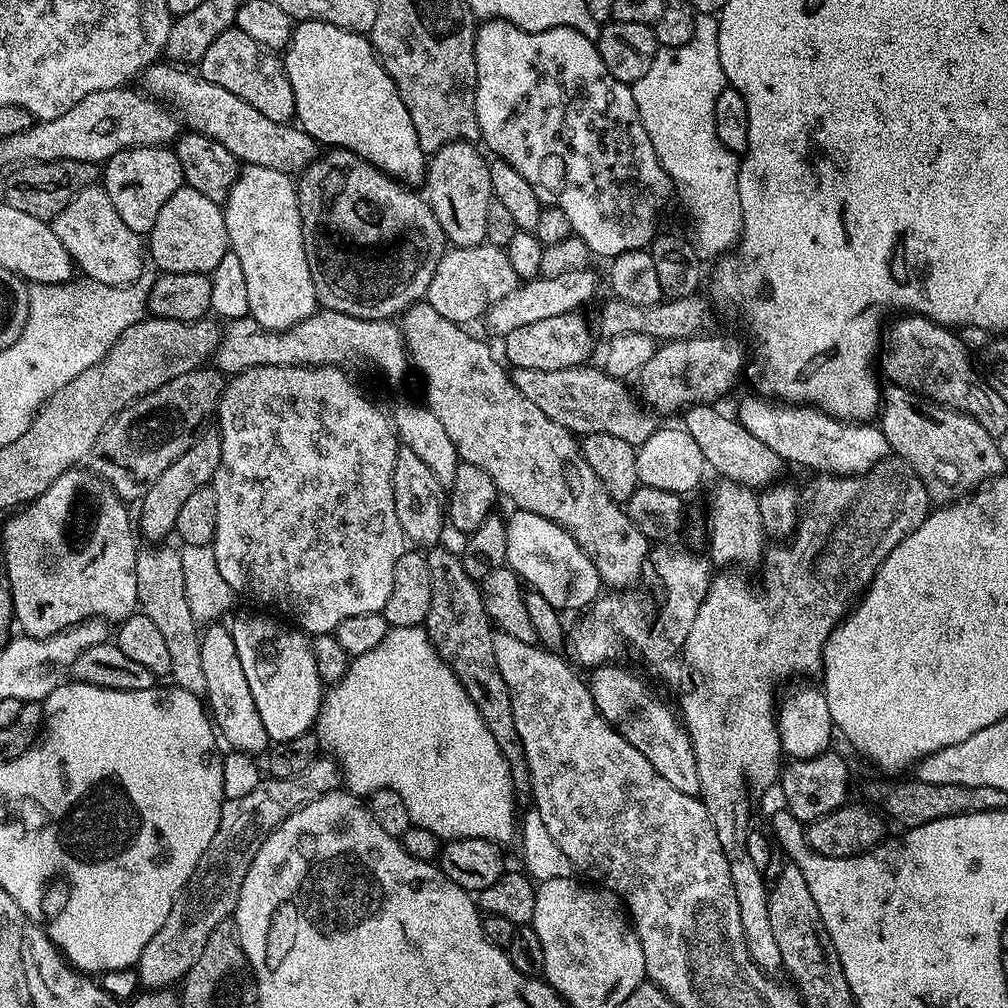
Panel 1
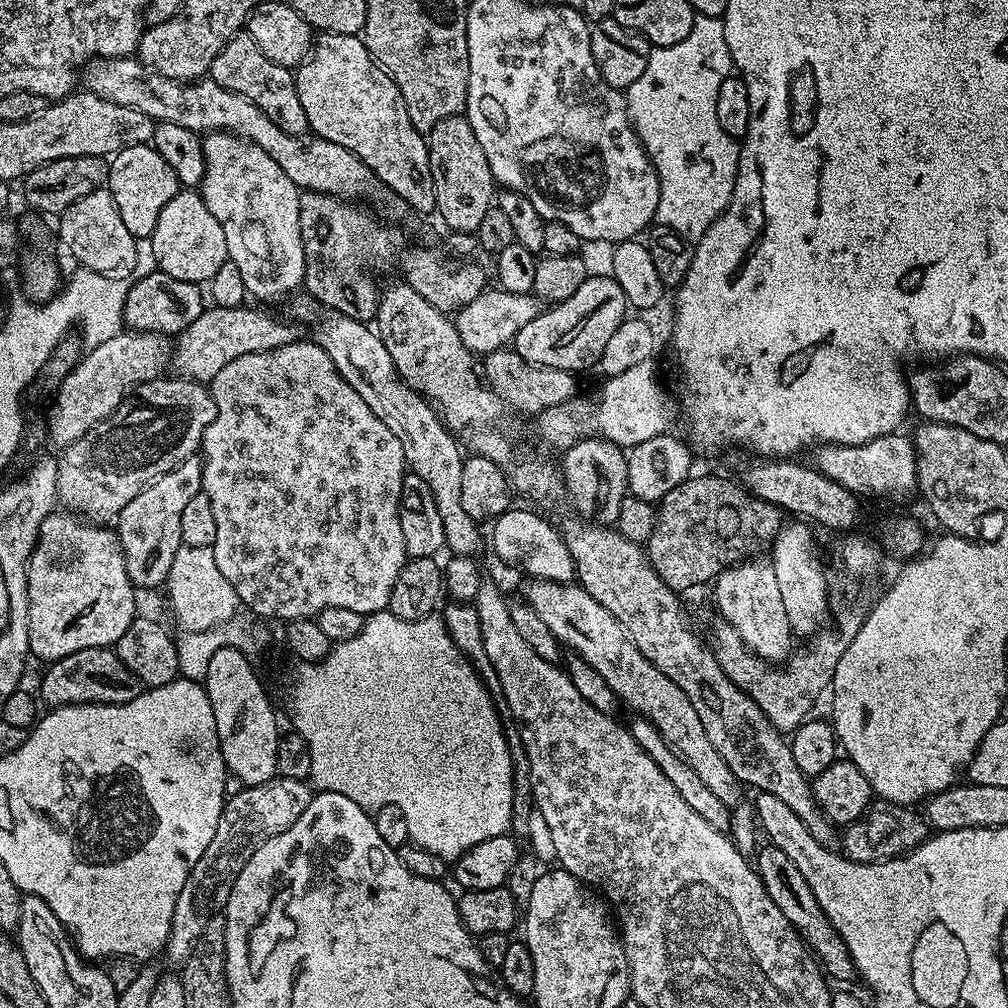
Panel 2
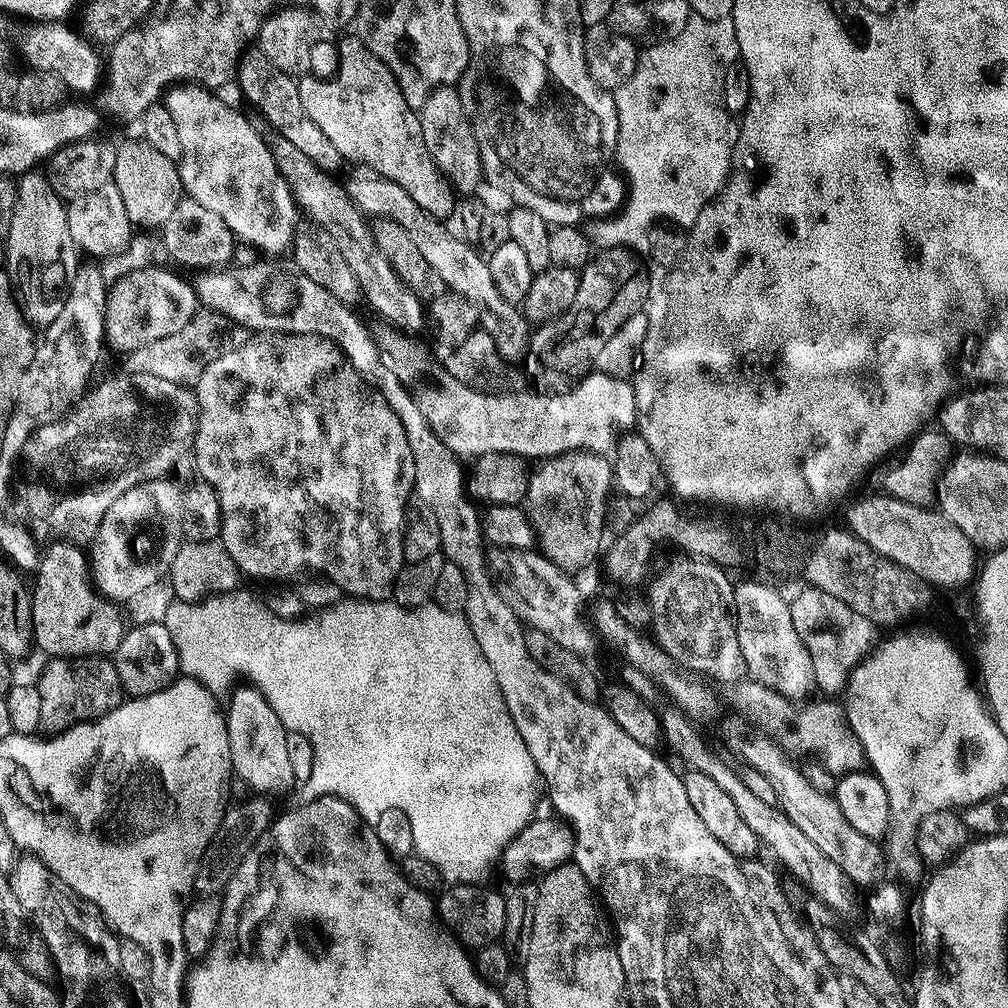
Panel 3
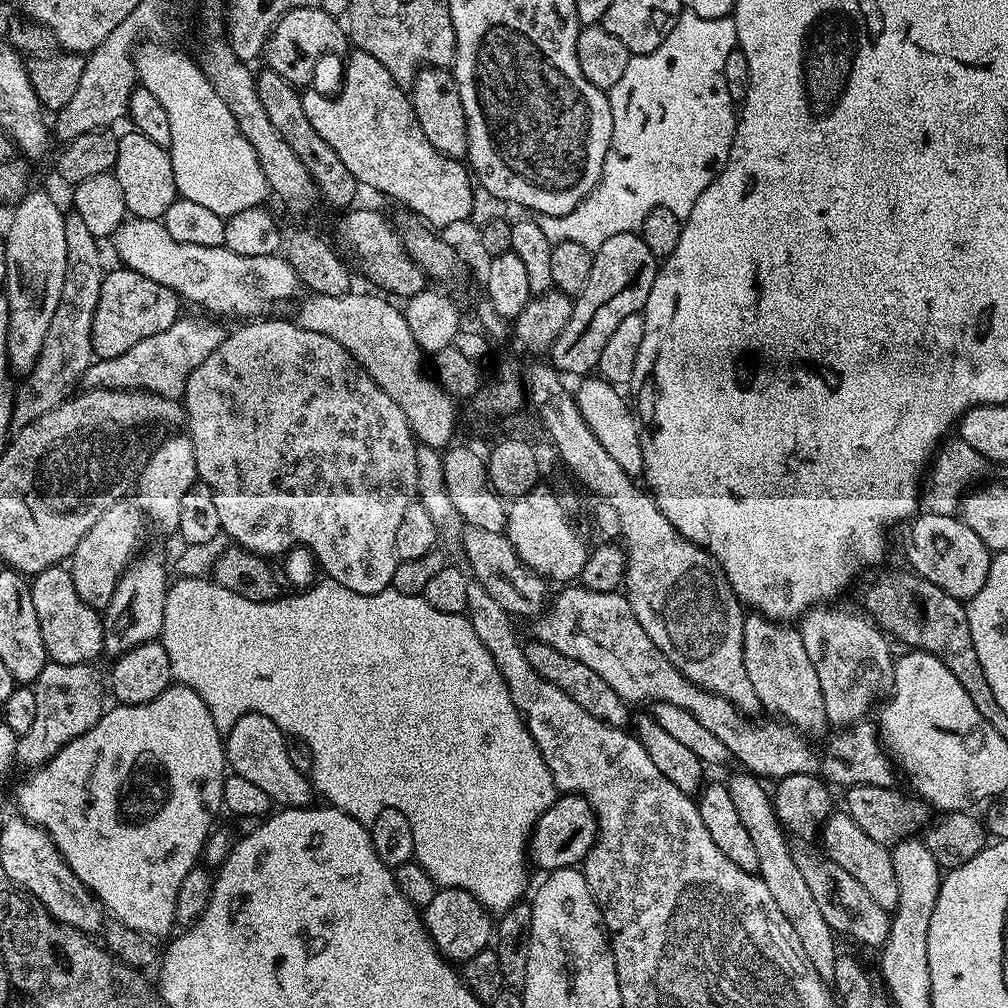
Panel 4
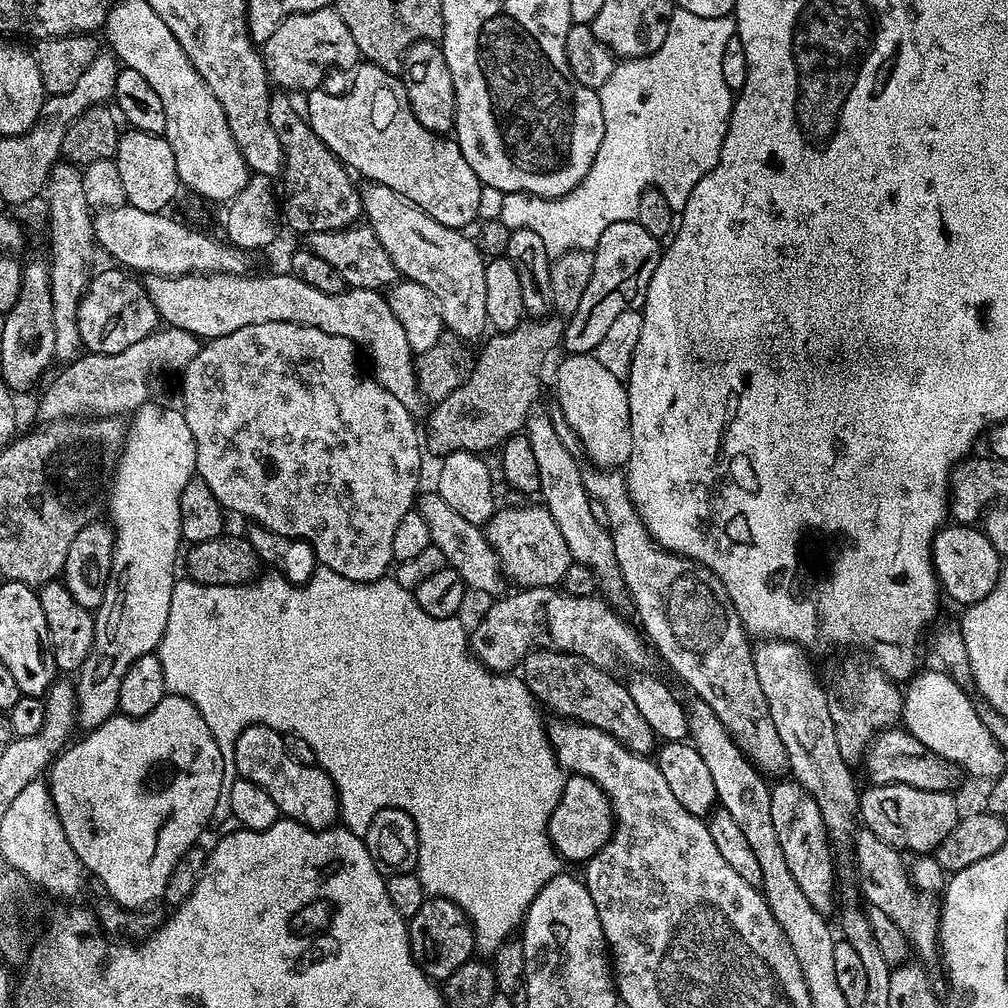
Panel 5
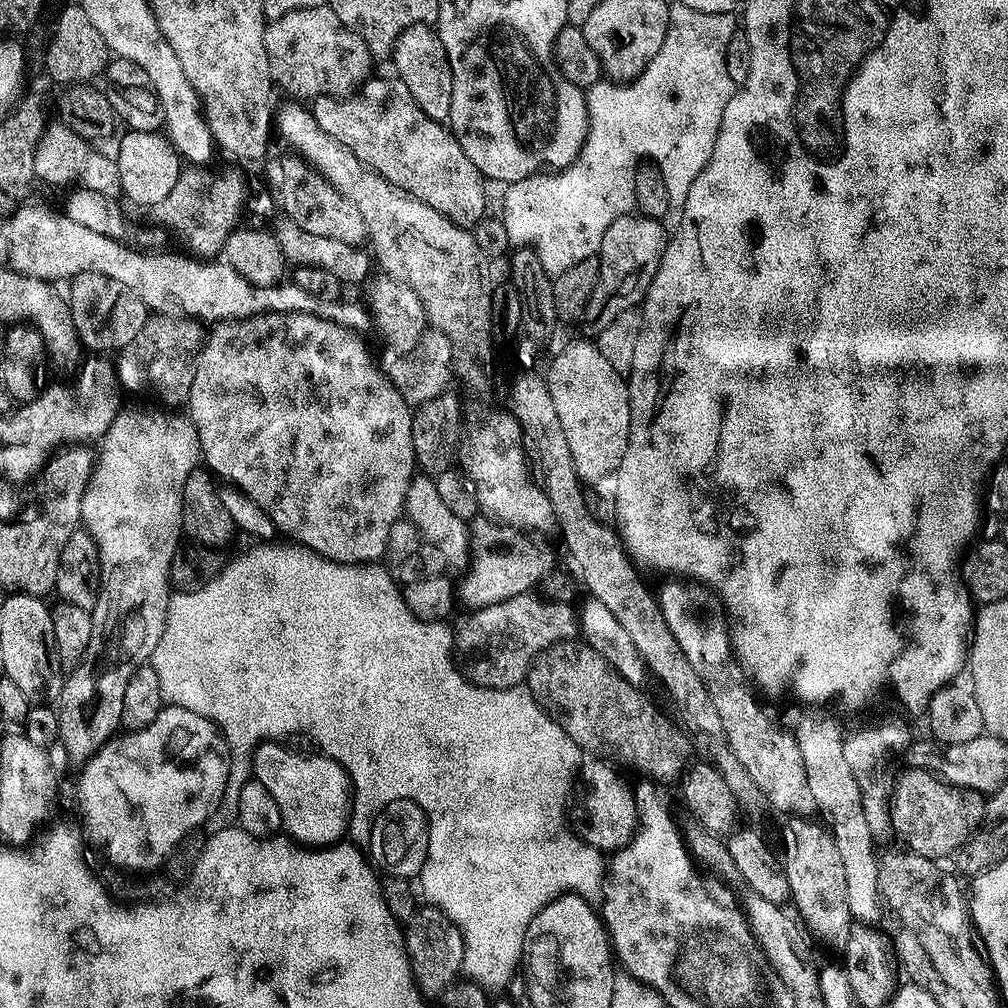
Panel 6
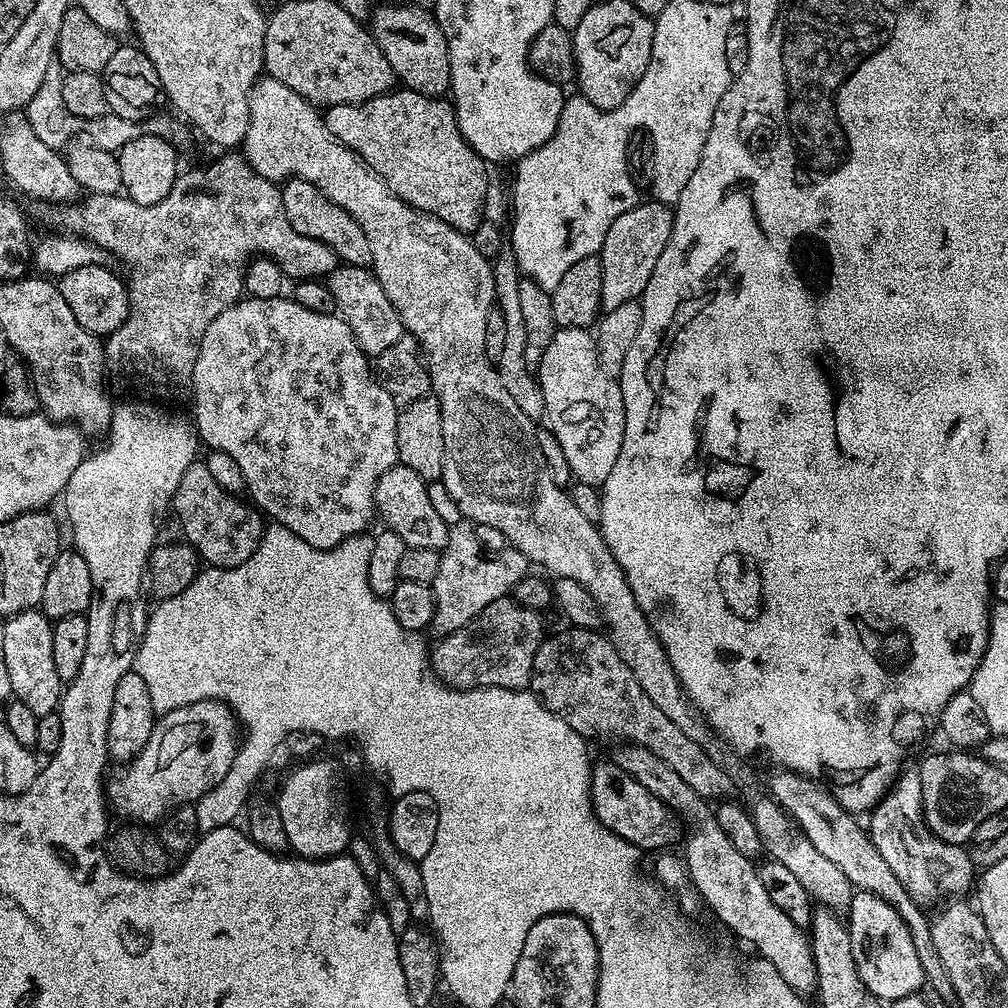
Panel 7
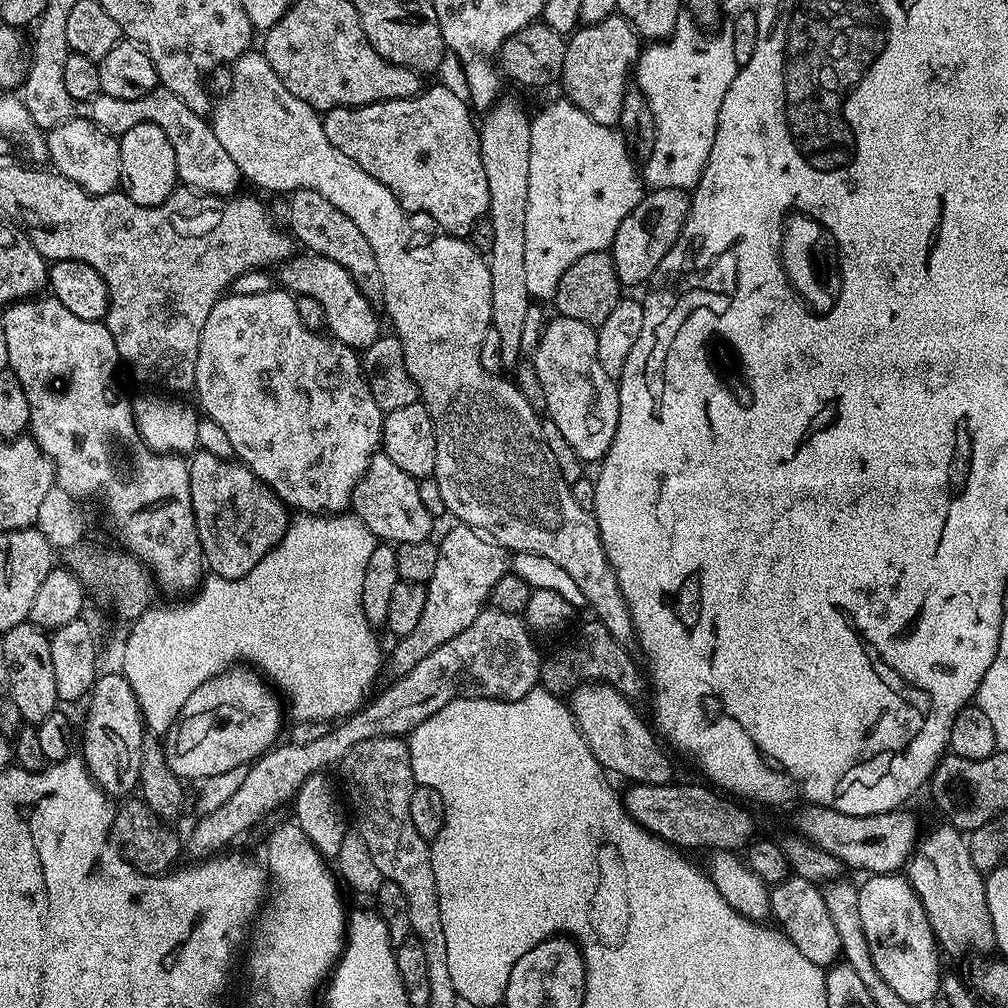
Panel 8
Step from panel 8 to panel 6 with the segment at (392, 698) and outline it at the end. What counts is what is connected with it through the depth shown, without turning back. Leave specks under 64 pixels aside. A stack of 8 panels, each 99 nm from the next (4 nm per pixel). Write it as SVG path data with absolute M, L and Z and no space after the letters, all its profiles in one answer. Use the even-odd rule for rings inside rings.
M532 592L469 611L467 615L464 625L455 629L454 652L462 661L464 677L483 688L521 687L528 675L528 665L542 649L559 640L573 639L578 632L571 603L548 601Z

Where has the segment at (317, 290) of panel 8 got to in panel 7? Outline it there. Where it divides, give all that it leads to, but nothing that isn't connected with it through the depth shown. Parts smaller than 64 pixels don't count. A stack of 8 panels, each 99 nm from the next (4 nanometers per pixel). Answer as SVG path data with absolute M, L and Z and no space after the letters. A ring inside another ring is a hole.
M341 263L327 276L326 283L330 294L334 294L336 312L343 316L350 326L365 356L369 358L380 356L382 350L394 346L394 342L398 342L398 338L405 335L406 329L400 321L398 310L390 302L386 290L382 290L382 286L368 268Z

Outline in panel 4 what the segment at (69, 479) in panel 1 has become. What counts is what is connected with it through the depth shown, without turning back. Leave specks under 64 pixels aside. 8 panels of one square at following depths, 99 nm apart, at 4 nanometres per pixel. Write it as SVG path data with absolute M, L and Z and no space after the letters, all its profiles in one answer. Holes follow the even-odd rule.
M57 566L35 573L30 580L34 610L38 613L38 626L42 630L42 642L48 651L49 661L57 664L86 664L95 661L96 655L104 652L104 622L101 613L92 608L74 590L72 573L67 567Z

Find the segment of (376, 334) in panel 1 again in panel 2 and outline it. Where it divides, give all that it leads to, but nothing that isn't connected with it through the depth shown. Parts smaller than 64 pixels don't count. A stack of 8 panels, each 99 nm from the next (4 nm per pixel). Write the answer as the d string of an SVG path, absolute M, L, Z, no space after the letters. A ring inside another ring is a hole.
M205 307L204 312L198 314L198 318L194 318L194 322L190 322L190 326L186 326L186 330L175 339L171 362L174 372L176 368L175 375L186 380L211 382L218 370L236 358L242 358L242 354L262 354L301 339L301 329L295 323L287 319L275 320L268 312L248 307Z

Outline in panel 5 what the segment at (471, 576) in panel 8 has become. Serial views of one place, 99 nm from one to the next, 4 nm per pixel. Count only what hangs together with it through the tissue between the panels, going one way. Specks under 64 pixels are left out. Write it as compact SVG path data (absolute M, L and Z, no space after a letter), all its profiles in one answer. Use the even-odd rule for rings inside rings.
M528 504L525 508L497 507L486 522L488 541L498 554L505 577L509 581L517 580L521 589L559 585L567 568L574 563L566 538L562 538L562 530L558 530L547 508L536 504Z

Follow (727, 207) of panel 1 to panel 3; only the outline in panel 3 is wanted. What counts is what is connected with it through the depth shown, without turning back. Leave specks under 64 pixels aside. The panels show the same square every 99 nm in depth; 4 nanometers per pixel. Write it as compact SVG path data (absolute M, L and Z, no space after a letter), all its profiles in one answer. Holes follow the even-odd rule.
M695 14L689 15L682 34L678 34L673 40L661 40L658 44L645 47L639 53L634 74L621 88L615 89L614 92L616 109L618 110L618 138L616 139L616 155L614 160L615 163L620 163L621 170L619 169L619 171L622 173L623 179L626 181L630 191L626 196L626 207L611 221L612 232L606 230L605 232L600 232L600 236L608 236L608 246L633 246L632 244L638 243L639 240L641 243L647 237L650 229L653 226L659 225L661 221L667 222L677 229L687 230L692 227L692 223L696 221L698 214L702 214L704 207L710 201L715 200L716 195L724 189L724 183L728 181L728 173L732 171L732 153L736 150L738 132L734 127L733 117L726 111L722 102L722 78L724 77L725 70L732 64L737 63L737 60L738 53L736 50L734 22L730 18L707 20Z

